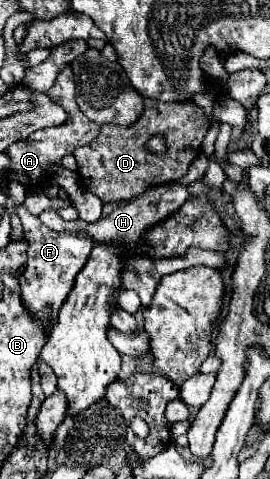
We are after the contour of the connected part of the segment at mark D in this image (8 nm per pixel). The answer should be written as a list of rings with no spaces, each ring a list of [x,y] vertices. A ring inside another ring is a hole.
[[[145,100],[145,110],[135,124],[105,124],[101,126],[101,134],[95,138],[93,144],[75,150],[75,158],[79,162],[79,176],[85,188],[97,194],[105,204],[131,200],[145,192],[151,184],[175,182],[185,176],[189,164],[199,156],[199,144],[203,142],[209,128],[209,118],[193,102],[167,104],[157,100]],[[155,134],[167,136],[169,150],[163,156],[151,156],[149,152],[145,152],[147,140]]]

